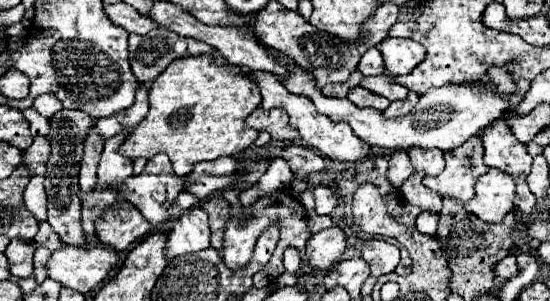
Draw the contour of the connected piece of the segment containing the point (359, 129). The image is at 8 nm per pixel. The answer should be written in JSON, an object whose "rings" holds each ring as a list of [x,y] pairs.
{"rings":[[[296,66],[290,72],[292,72],[290,78],[288,80],[282,80],[282,82],[286,84],[286,88],[292,94],[304,94],[304,96],[308,96],[316,104],[318,112],[330,116],[332,120],[344,120],[344,122],[348,122],[352,126],[354,134],[360,140],[364,140],[366,144],[380,146],[380,148],[390,148],[390,150],[410,148],[410,146],[418,146],[418,148],[438,148],[438,150],[458,148],[468,138],[476,136],[482,128],[486,128],[492,120],[500,118],[508,110],[506,98],[516,90],[516,86],[514,86],[514,82],[512,82],[512,78],[508,76],[506,70],[492,68],[488,74],[490,74],[492,84],[496,86],[496,90],[484,88],[482,84],[434,88],[434,90],[428,90],[424,96],[420,96],[420,102],[416,104],[416,108],[410,114],[406,114],[402,118],[386,120],[374,108],[358,108],[350,100],[322,96],[322,92],[316,88],[314,78],[310,78],[310,74],[304,72],[304,68],[298,68]]]}

